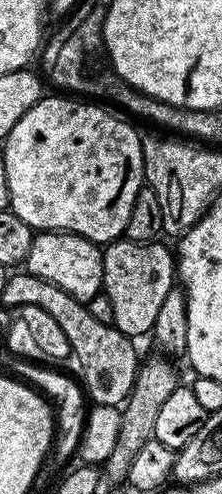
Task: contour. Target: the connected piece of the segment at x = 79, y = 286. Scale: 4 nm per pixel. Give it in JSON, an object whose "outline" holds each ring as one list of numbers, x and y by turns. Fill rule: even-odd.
{"outline":[[44,231,35,234,28,249,24,264,25,274,35,275,76,297,82,303,89,303,102,290,104,265,99,244,86,239,83,235,71,235,64,231]]}

